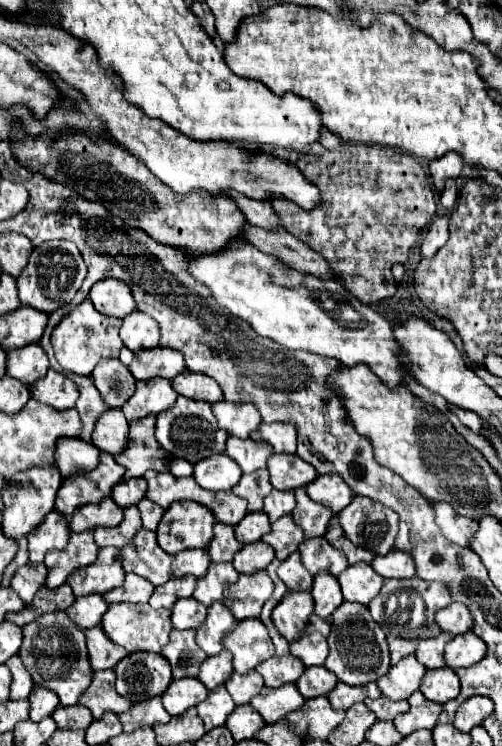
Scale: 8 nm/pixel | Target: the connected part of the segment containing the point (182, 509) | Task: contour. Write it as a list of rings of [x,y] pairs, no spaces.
[[[173,502],[159,526],[157,542],[167,554],[179,554],[191,548],[205,548],[213,534],[215,518],[199,502]]]

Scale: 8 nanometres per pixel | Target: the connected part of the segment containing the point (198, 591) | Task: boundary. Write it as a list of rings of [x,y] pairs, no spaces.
[[[211,564],[203,578],[197,578],[197,586],[193,590],[193,598],[205,606],[213,602],[221,602],[225,588],[235,584],[239,574],[233,570],[231,564]]]

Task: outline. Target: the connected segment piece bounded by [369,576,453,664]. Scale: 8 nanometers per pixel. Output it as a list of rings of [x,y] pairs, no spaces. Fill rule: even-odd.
[[[417,576],[407,578],[407,580],[385,580],[383,582],[383,590],[379,592],[379,596],[369,602],[369,612],[373,620],[379,622],[387,634],[387,642],[391,650],[391,664],[397,664],[407,654],[413,654],[417,650],[419,640],[433,638],[441,632],[435,622],[435,612],[451,602],[453,600],[449,596],[449,590],[441,582],[425,582]],[[393,586],[401,586],[401,588],[393,588]]]

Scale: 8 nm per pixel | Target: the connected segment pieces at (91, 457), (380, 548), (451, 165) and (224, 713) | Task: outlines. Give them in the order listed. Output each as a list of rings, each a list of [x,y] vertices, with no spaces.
[[[59,438],[55,444],[55,466],[63,478],[83,470],[93,470],[97,462],[99,450],[91,442],[83,442],[81,438]]]
[[[355,496],[351,506],[339,514],[339,524],[347,538],[375,554],[387,554],[393,548],[397,522],[395,512],[365,496]]]
[[[445,154],[443,158],[431,162],[429,168],[431,168],[431,178],[435,182],[435,188],[441,192],[445,188],[447,178],[459,178],[463,168],[463,158],[459,158],[457,154]]]
[[[219,686],[215,690],[209,692],[209,696],[197,706],[199,718],[203,720],[207,730],[213,730],[217,726],[223,726],[227,716],[233,712],[235,702],[231,700],[231,696],[227,694],[225,686]]]

